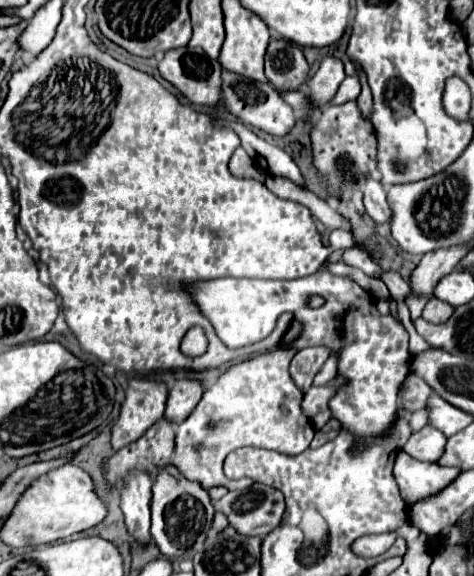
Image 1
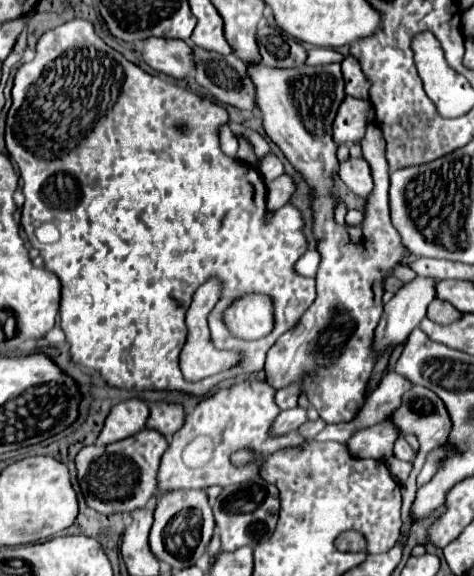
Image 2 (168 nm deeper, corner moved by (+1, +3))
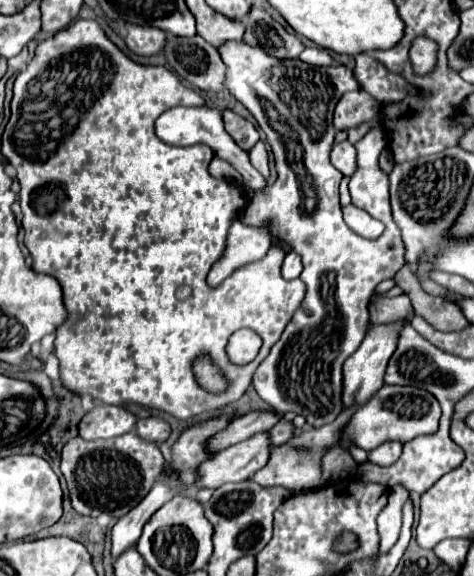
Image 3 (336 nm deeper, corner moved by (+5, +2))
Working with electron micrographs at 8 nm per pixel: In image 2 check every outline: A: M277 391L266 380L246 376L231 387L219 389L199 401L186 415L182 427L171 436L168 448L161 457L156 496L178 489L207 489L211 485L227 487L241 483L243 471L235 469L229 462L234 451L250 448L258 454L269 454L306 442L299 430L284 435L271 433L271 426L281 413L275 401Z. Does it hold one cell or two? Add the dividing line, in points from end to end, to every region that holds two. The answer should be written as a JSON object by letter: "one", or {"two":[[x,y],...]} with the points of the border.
{"A":"one"}

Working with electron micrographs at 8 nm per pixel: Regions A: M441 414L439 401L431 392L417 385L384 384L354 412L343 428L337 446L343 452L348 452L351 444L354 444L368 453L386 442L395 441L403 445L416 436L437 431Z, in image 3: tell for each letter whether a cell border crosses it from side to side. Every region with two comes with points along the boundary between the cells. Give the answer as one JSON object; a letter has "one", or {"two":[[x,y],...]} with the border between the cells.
{"A":"one"}

